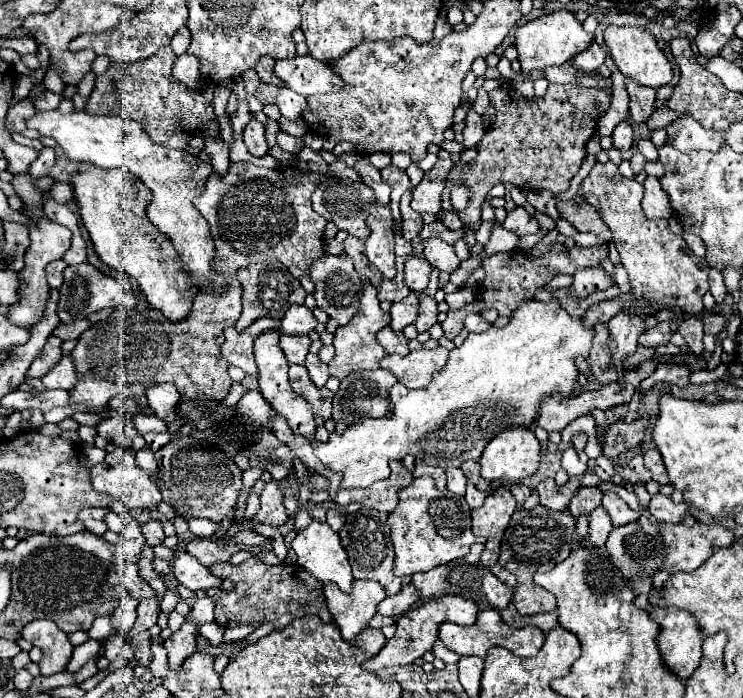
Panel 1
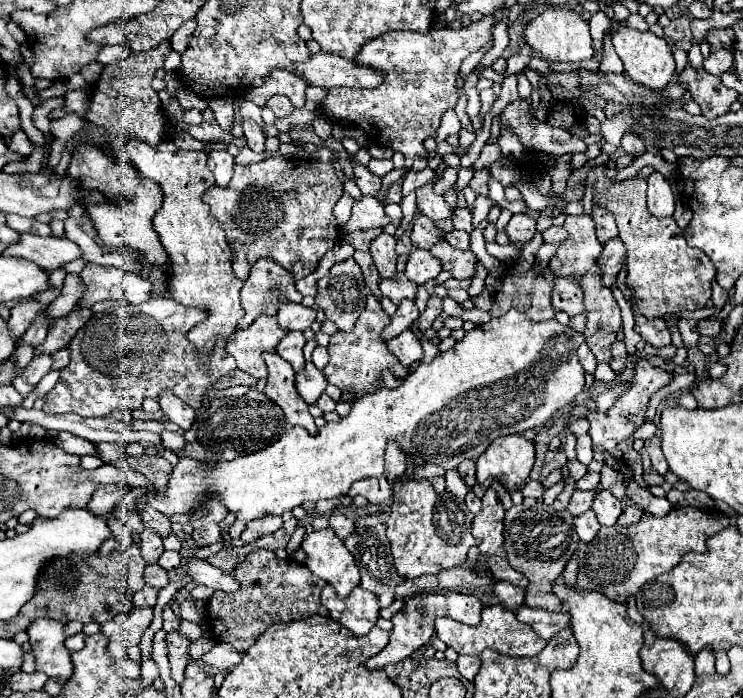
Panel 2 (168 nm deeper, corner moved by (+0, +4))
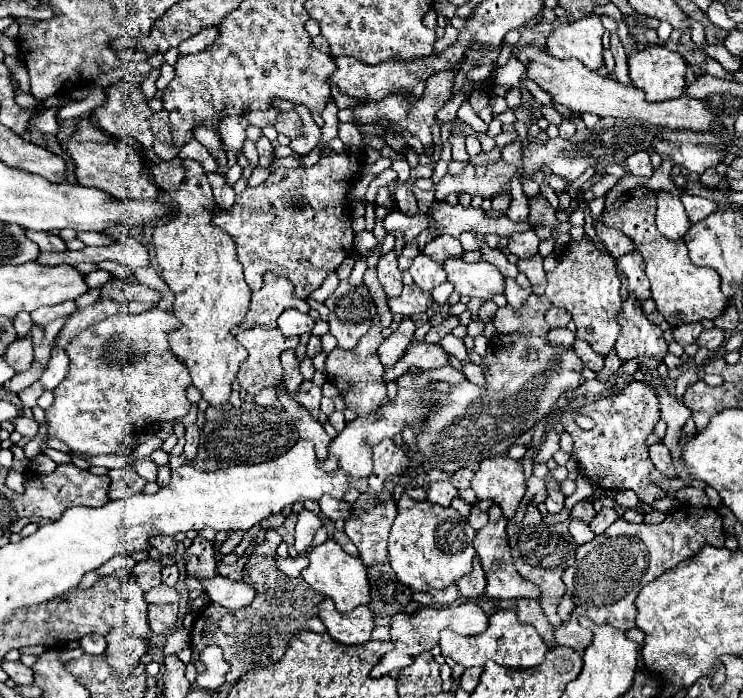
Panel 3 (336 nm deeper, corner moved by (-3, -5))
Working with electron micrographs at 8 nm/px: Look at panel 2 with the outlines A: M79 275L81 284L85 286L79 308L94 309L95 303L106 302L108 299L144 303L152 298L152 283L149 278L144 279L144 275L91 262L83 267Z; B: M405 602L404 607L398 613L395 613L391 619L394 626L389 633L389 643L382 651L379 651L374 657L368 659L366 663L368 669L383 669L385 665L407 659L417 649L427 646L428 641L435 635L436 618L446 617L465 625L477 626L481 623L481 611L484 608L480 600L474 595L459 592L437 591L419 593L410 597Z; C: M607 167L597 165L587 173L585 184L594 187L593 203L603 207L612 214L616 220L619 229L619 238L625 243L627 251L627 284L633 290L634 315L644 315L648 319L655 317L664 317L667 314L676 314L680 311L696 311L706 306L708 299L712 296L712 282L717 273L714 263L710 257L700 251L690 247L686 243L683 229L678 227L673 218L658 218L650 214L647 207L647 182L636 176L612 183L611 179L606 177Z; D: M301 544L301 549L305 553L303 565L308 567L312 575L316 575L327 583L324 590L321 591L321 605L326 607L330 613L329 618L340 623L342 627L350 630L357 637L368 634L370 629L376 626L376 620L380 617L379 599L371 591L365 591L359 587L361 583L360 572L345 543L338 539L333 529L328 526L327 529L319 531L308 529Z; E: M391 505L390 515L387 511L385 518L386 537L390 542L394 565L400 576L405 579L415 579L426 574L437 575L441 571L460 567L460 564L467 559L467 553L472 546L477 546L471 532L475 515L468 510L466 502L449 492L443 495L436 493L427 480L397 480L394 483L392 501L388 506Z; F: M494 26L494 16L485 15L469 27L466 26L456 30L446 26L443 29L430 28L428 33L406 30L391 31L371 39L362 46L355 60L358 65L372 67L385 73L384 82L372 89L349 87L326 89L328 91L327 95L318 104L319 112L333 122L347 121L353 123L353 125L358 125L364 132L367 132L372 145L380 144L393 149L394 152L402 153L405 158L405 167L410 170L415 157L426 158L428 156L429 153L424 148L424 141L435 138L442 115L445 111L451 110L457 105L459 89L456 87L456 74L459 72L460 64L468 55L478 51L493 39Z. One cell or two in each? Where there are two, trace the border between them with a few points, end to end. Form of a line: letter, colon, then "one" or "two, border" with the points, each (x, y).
A: one
B: one
C: one
D: two, border (327, 584), (341, 597), (346, 596), (358, 586)
E: one
F: one

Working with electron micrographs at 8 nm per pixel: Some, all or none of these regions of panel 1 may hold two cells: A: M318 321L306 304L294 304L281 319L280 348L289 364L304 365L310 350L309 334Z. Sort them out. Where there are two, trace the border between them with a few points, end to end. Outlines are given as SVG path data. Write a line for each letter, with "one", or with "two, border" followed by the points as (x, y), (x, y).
A: two, border (281, 332), (295, 334), (308, 335)

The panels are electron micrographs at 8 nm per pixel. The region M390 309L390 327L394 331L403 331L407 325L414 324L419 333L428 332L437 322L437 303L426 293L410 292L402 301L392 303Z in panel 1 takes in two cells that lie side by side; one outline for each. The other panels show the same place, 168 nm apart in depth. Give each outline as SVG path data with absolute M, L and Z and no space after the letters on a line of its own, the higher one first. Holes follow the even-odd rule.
M410 292L402 301L392 303L390 309L390 327L394 331L403 331L407 325L414 324L419 315L419 294Z
M424 292L419 294L419 315L414 321L414 327L417 331L419 333L428 332L430 327L437 322L438 314L437 303L434 298L429 297Z

